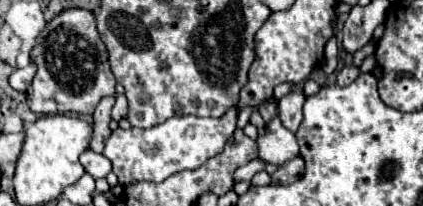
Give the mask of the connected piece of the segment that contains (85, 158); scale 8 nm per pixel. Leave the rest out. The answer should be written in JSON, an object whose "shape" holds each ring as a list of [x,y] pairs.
{"shape":[[[87,149],[83,155],[81,155],[81,165],[85,167],[85,171],[93,177],[93,179],[99,179],[99,177],[105,177],[109,171],[111,171],[111,161],[105,157],[105,155],[99,155],[91,149]]]}

